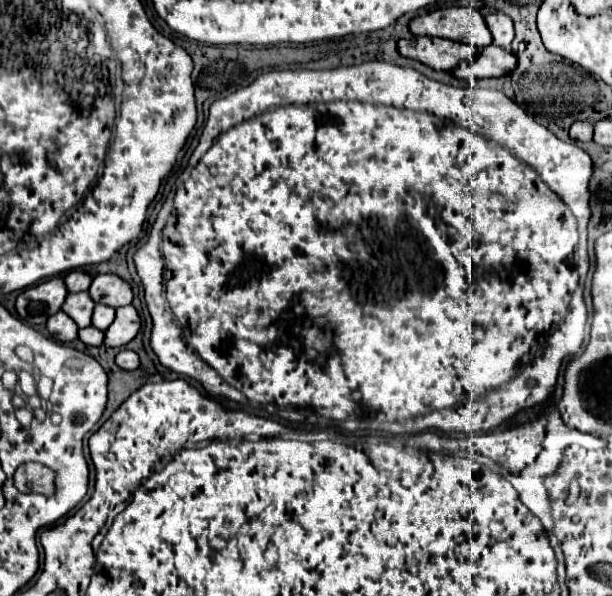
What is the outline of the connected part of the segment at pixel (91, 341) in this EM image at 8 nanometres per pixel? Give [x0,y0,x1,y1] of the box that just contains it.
[79,326,105,346]

